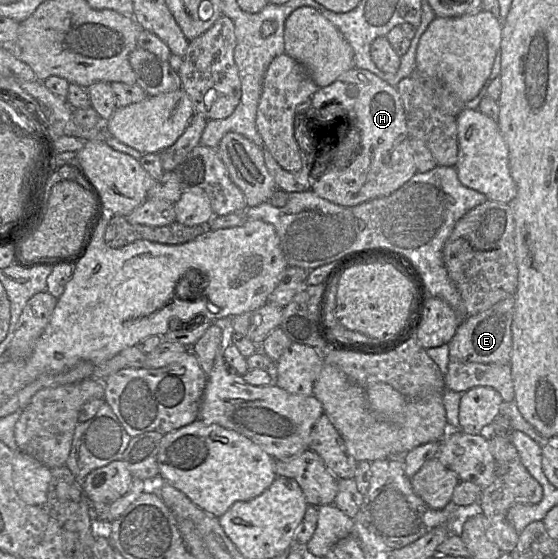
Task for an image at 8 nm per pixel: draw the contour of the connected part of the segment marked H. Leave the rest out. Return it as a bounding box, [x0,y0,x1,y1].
[311,68,417,206]

